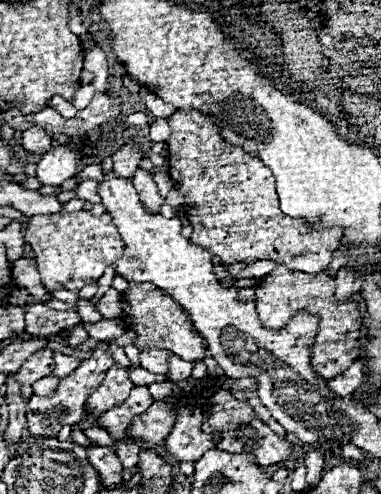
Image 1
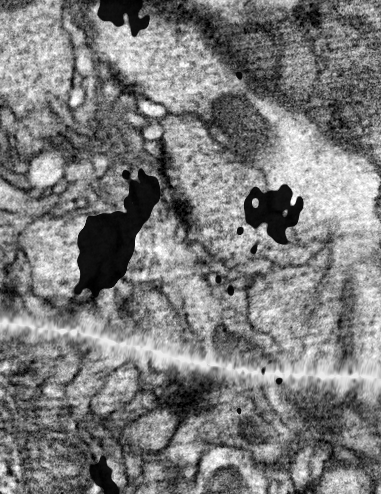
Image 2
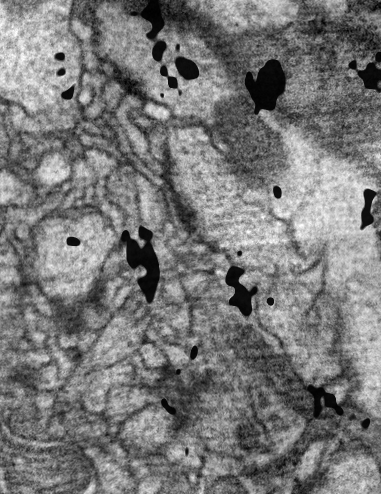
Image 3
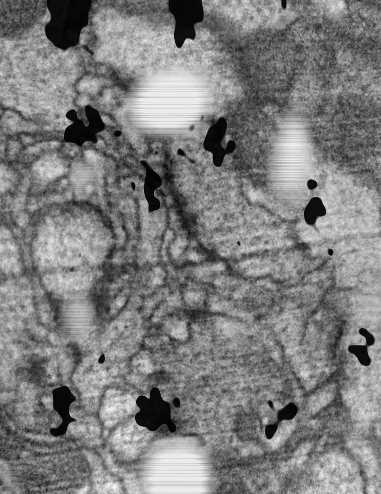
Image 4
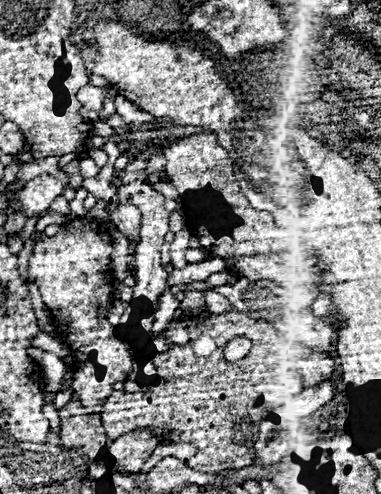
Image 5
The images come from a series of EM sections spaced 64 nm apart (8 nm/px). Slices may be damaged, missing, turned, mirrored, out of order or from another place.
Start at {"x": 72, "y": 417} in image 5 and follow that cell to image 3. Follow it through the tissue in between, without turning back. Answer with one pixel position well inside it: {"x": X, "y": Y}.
{"x": 97, "y": 431}

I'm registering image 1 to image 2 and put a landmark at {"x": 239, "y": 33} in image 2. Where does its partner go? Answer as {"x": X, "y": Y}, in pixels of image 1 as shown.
{"x": 248, "y": 29}

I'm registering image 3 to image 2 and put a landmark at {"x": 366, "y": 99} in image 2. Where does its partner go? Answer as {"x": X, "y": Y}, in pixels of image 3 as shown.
{"x": 370, "y": 106}

